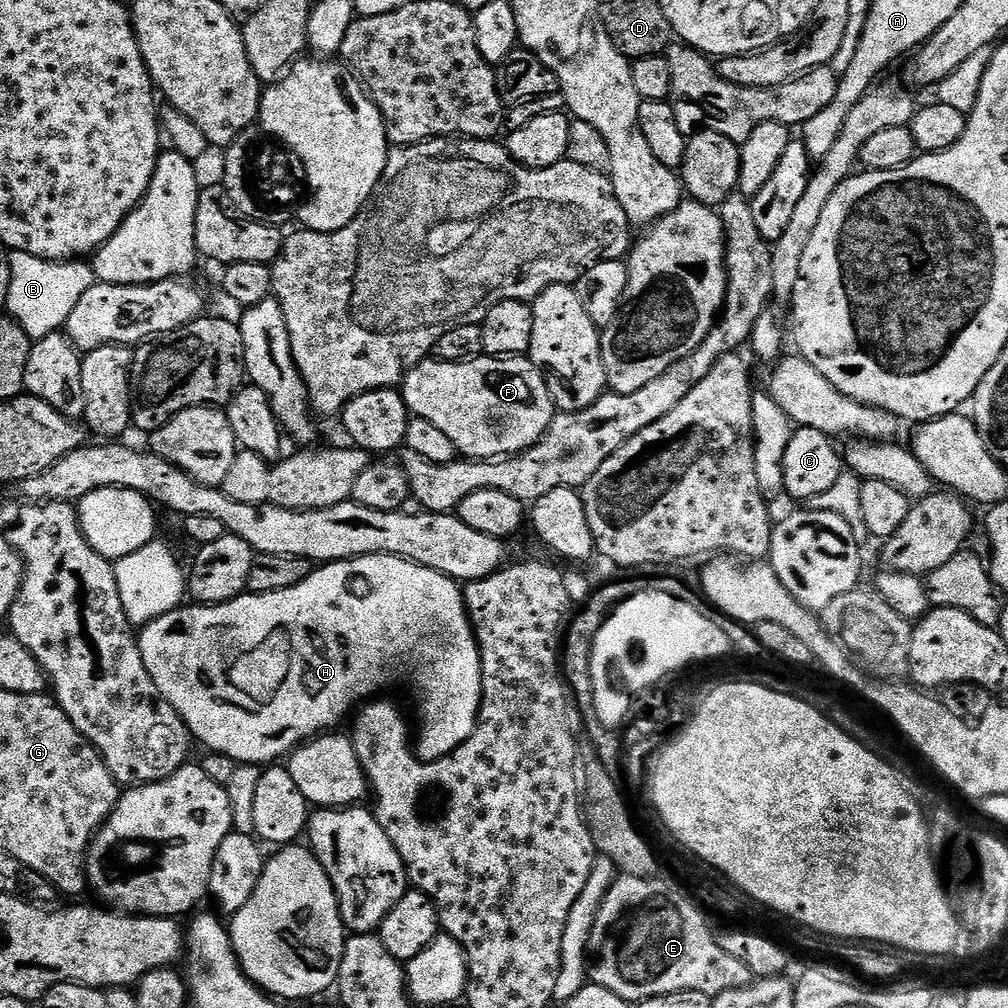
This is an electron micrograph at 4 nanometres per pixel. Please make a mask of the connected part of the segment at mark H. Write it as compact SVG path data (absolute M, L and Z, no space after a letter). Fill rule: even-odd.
M358 556L354 560L334 560L331 564L317 567L310 574L310 578L306 578L306 582L298 582L298 586L290 586L286 590L248 592L243 596L235 596L230 602L193 603L192 608L188 607L175 608L174 611L162 614L158 619L143 625L139 629L138 639L142 662L146 662L150 678L154 678L154 686L162 690L166 702L174 706L176 713L188 725L189 733L199 743L201 740L208 752L226 754L234 758L237 764L271 765L279 761L276 760L279 756L287 757L292 749L299 748L301 744L340 726L336 724L343 722L344 712L351 713L361 701L368 702L379 697L383 693L380 691L390 687L395 680L401 680L412 687L416 704L420 707L420 741L415 741L414 751L421 760L427 762L449 756L455 748L462 746L462 742L470 738L470 734L474 734L484 693L480 647L476 641L476 632L472 629L472 622L468 618L468 608L464 604L463 587L451 576L438 570L430 570L412 560L403 560L400 556Z

